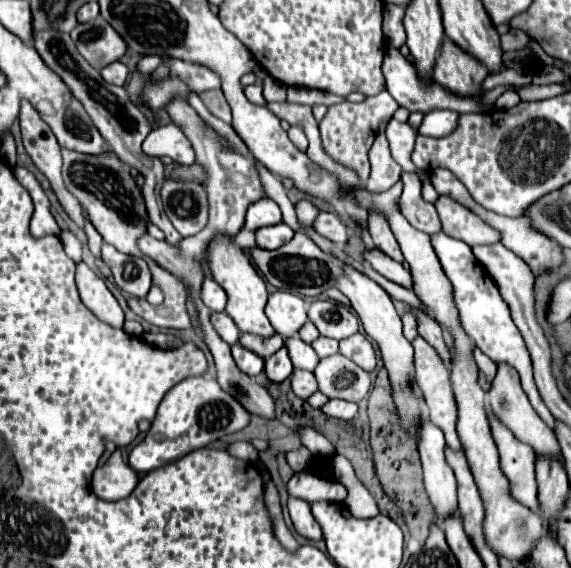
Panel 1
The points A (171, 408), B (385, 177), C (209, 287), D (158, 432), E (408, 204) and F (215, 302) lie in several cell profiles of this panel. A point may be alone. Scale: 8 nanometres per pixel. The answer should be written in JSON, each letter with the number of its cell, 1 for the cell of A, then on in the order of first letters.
{"A":1,"B":2,"C":3,"D":1,"E":4,"F":3}

